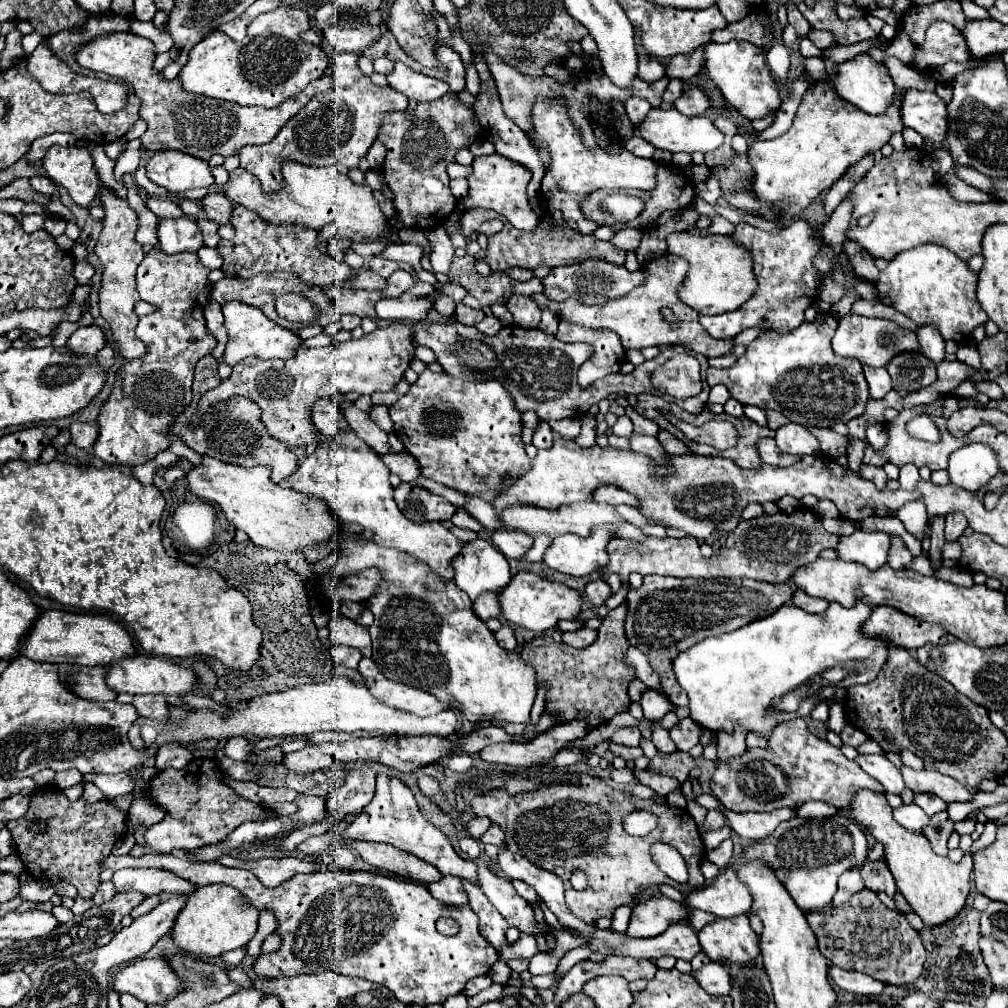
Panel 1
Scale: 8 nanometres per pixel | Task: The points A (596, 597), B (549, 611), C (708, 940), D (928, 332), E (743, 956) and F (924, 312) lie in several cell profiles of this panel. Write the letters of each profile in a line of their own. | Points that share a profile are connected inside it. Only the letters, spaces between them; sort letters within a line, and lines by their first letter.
A
B
C E
D
F

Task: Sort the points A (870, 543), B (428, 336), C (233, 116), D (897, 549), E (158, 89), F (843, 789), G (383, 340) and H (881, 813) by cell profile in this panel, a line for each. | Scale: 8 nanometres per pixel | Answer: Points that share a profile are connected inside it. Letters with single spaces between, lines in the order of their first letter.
A
B
C E
D
F
G
H

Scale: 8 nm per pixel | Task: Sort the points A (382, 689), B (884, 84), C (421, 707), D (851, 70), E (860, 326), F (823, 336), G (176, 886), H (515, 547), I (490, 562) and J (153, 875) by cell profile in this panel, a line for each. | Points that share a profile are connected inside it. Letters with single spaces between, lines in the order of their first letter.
A C
B D
E
F
G J
H
I

